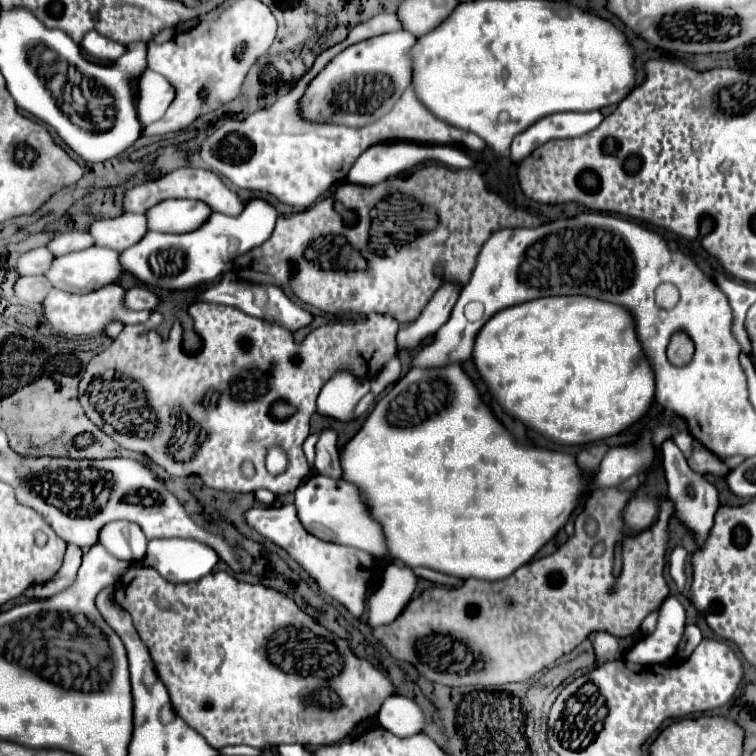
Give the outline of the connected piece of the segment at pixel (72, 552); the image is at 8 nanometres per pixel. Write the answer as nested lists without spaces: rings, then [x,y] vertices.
[[[68,544],[60,572],[52,580],[36,586],[36,598],[50,598],[50,596],[62,592],[64,588],[70,588],[70,584],[74,584],[76,572],[78,572],[78,550],[80,550],[78,546]]]

